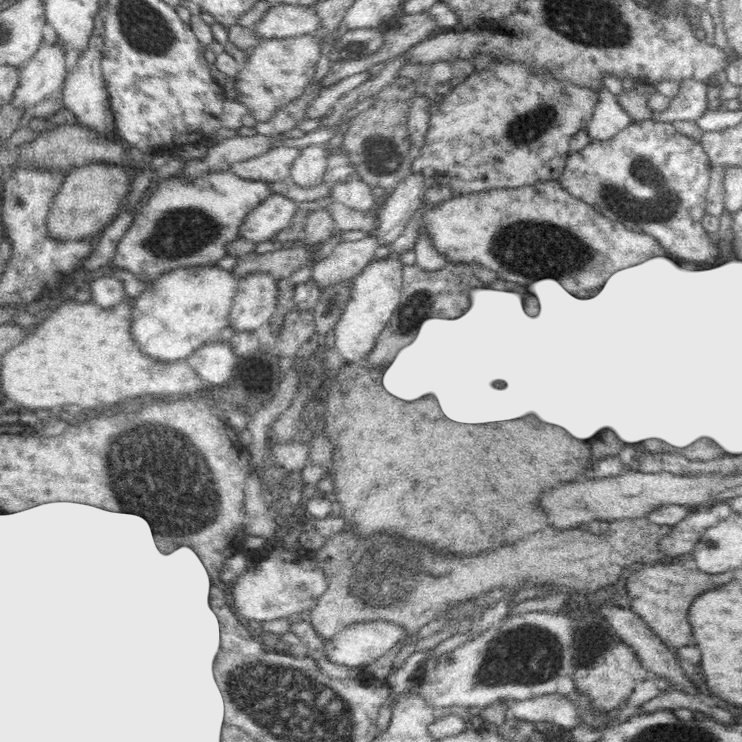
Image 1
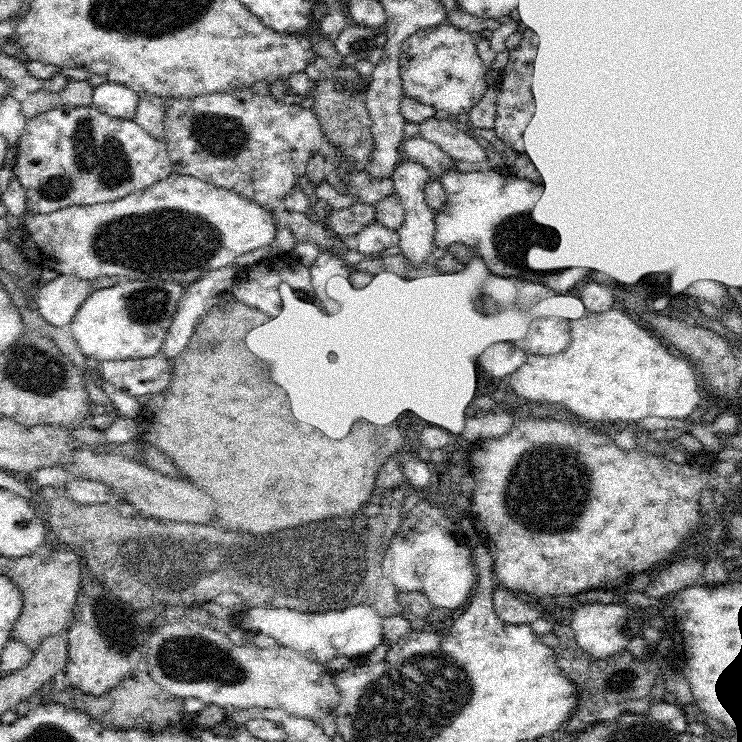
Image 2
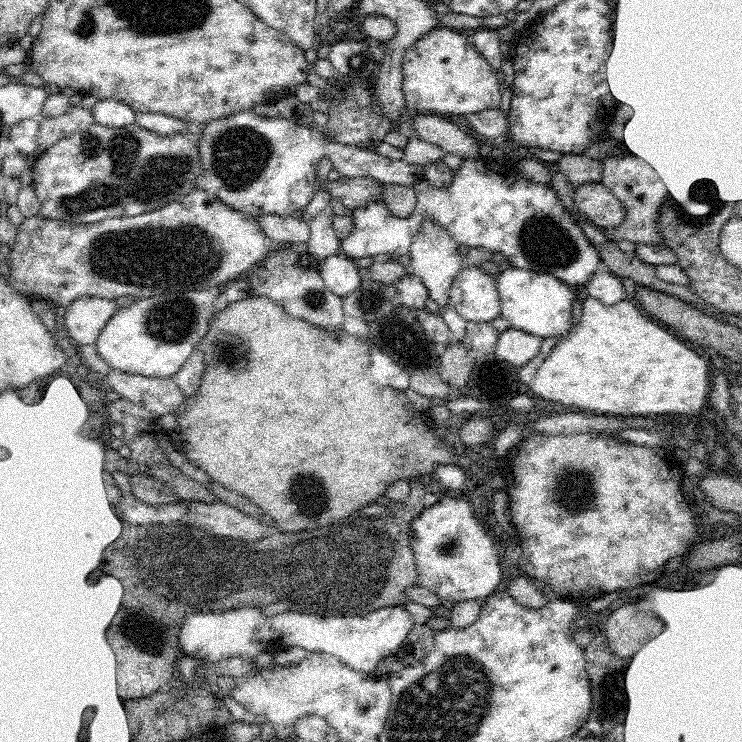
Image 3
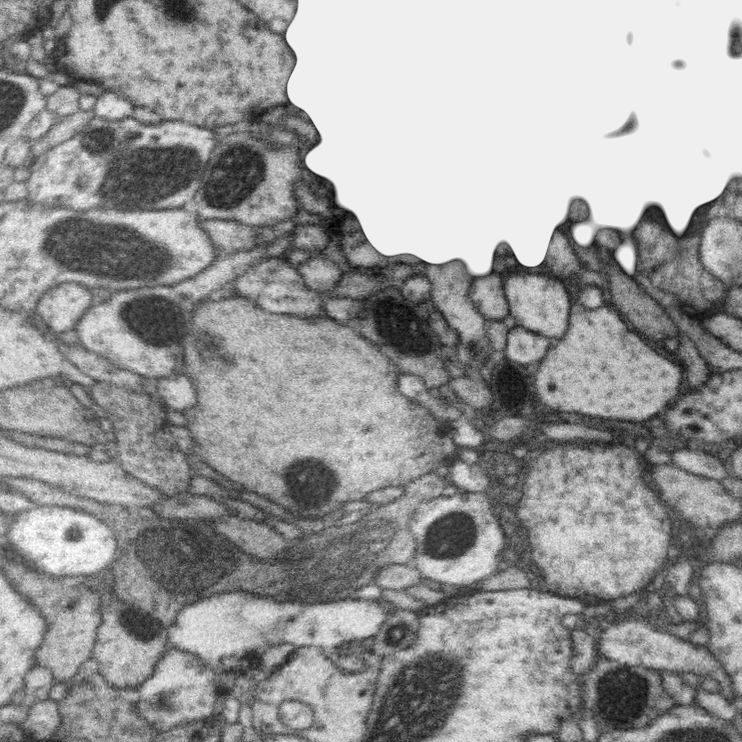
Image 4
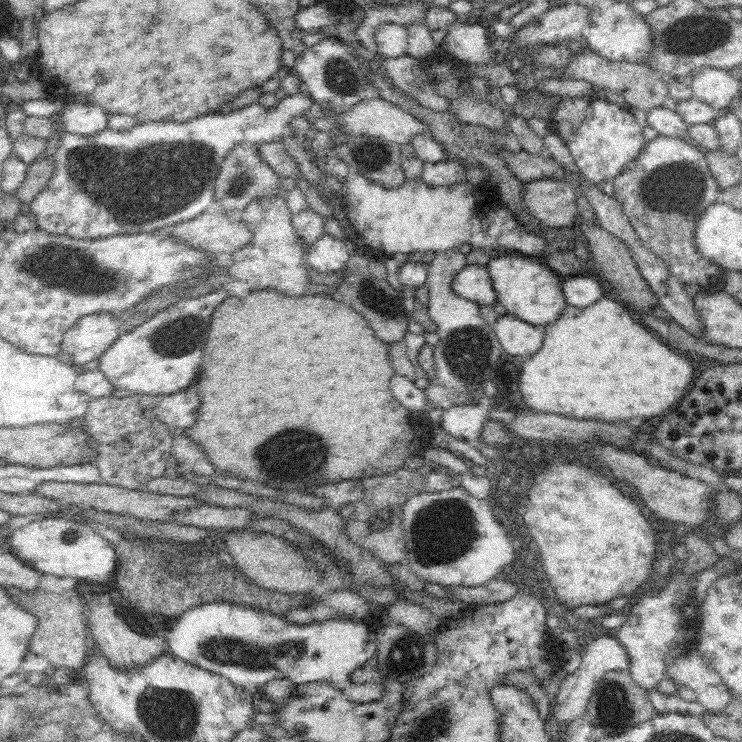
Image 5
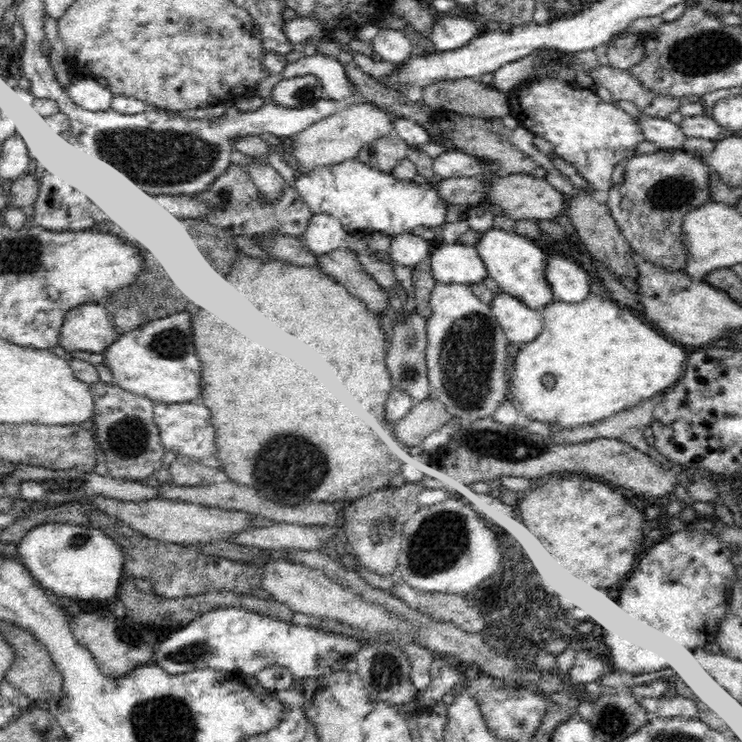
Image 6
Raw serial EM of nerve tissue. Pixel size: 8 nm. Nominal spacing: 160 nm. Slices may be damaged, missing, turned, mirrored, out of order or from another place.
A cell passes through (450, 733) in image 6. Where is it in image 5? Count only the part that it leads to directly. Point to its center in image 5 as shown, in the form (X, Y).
(523, 738)

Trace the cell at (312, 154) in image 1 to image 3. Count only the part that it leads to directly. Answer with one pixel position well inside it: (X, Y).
(435, 259)

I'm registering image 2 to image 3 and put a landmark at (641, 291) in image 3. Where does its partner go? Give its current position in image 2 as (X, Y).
(622, 299)

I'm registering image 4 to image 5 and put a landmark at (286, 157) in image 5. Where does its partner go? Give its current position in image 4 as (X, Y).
(278, 173)

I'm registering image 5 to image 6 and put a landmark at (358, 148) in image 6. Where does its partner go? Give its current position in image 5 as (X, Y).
(356, 151)

